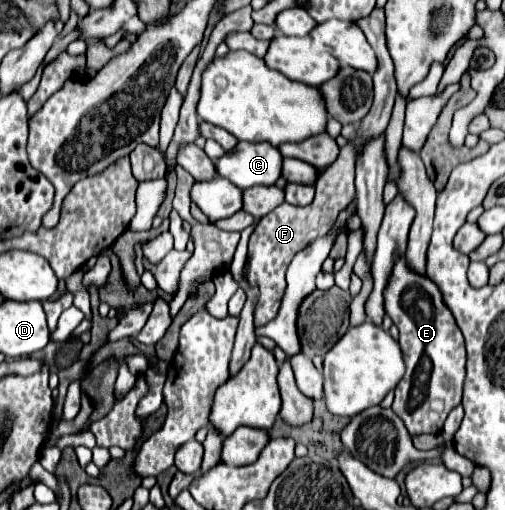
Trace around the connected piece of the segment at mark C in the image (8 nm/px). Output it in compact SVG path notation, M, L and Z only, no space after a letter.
M239 142L237 148L219 158L215 166L219 176L245 190L275 184L281 178L281 160L279 148L269 142Z

